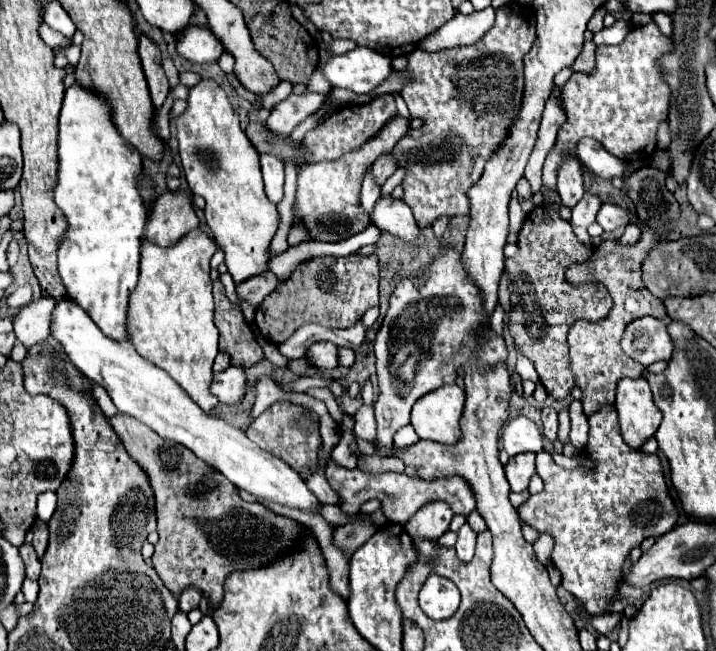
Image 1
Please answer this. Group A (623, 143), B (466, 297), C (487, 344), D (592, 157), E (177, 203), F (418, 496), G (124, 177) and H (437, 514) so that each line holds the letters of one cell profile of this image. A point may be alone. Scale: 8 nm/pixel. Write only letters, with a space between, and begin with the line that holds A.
A
B C
D
E
F
G
H

